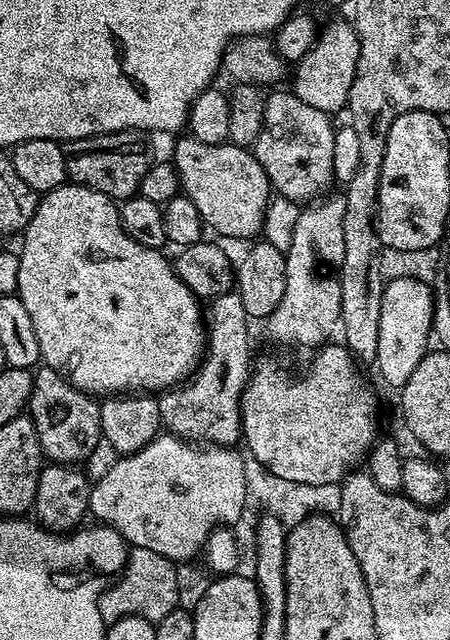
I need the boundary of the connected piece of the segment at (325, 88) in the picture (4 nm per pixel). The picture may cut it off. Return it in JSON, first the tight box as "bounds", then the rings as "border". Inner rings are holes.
{"bounds":[292,20,360,116],"border":[[[332,20],[325,24],[314,46],[309,45],[302,60],[295,65],[292,91],[308,106],[334,116],[347,107],[349,94],[355,87],[355,72],[360,46],[351,21]]]}

